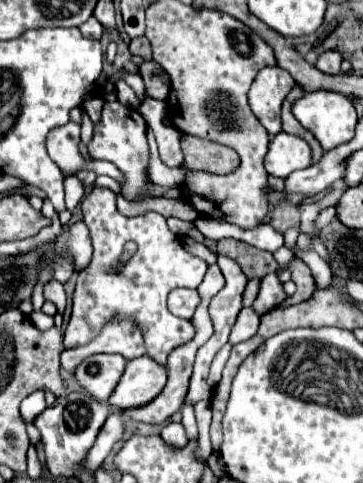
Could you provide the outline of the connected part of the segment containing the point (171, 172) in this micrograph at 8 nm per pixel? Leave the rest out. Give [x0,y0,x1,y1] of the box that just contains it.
[149,134,181,186]

